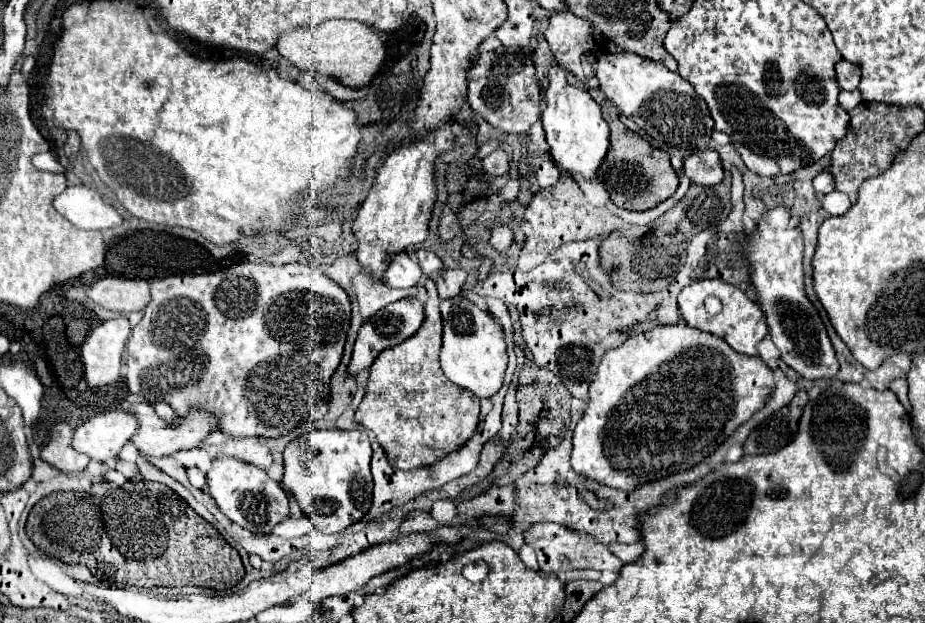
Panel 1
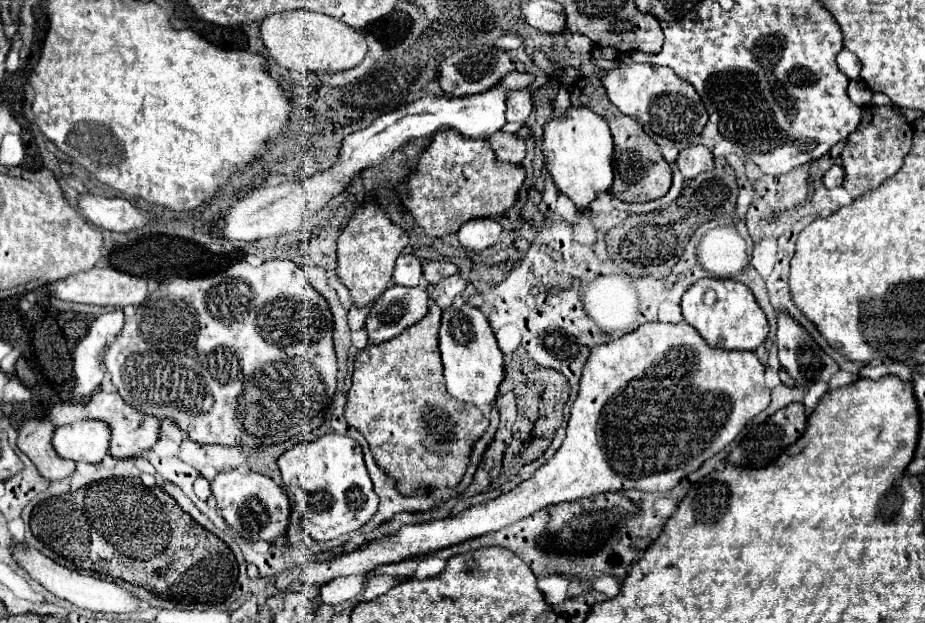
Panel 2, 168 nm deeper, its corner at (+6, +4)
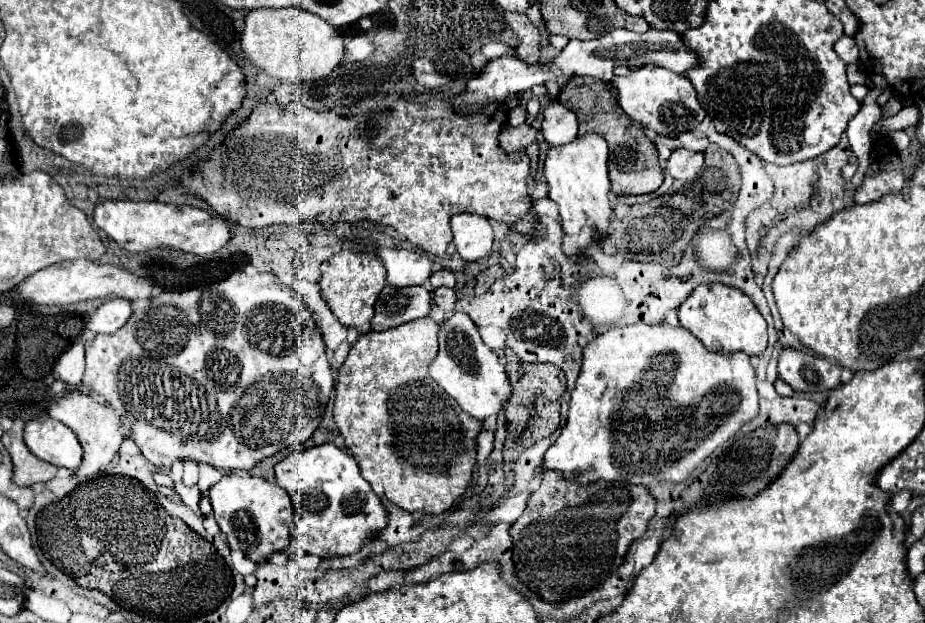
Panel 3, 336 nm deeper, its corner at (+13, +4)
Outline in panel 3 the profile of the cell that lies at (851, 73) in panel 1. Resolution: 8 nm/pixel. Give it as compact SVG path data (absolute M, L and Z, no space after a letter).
M843 36L835 42L835 52L837 56L845 62L845 64L855 64L859 62L859 50L857 50L857 44L855 40L851 40L849 36Z

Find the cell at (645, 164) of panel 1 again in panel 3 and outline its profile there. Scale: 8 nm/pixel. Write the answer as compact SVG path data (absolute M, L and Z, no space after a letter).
M573 76L559 94L559 102L573 110L579 118L579 134L597 132L609 144L609 178L611 190L617 196L649 194L663 184L663 170L657 160L655 144L645 136L645 128L637 126L625 112L621 112L609 84L591 76Z

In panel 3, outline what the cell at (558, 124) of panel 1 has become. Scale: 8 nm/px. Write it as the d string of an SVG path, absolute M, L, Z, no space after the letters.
M595 132L577 136L569 144L551 146L543 162L543 174L549 184L549 198L559 206L563 220L563 252L571 258L585 252L587 246L599 244L611 224L609 176L607 176L607 142Z

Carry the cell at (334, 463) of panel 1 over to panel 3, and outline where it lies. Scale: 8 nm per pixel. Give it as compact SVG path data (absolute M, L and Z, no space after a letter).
M321 444L307 448L303 452L289 454L281 462L275 464L275 476L277 476L277 486L289 492L293 506L297 510L295 516L295 530L293 536L303 544L305 552L315 554L319 558L329 558L329 556L345 556L361 548L369 538L373 538L381 528L385 528L385 508L379 500L379 496L373 492L369 482L361 476L357 460L339 450L335 444Z

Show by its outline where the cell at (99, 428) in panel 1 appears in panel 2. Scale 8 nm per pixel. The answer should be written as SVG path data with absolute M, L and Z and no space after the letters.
M82 420L54 430L52 446L60 458L74 462L98 462L108 454L110 432L100 420Z

